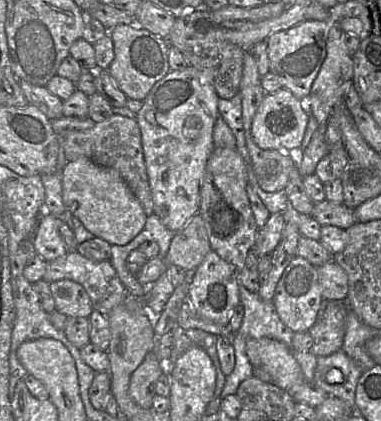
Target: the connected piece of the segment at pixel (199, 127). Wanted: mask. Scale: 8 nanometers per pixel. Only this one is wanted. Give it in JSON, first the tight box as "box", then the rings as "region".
{"box":[135,66,218,232],"region":[[[192,66],[181,71],[169,71],[155,83],[143,101],[141,110],[135,114],[141,132],[142,148],[150,186],[154,212],[162,223],[173,232],[181,230],[200,208],[200,183],[207,162],[215,148],[214,124],[218,118],[218,95],[209,72]]]}

